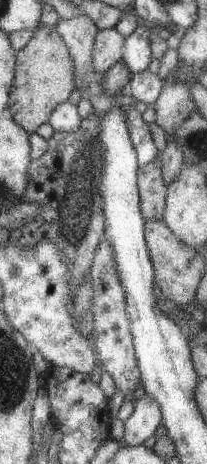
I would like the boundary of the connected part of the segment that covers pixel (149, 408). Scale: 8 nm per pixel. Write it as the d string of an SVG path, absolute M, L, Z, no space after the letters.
M144 395L134 402L133 412L123 421L125 442L129 446L141 445L150 436L155 435L161 416L157 402Z

